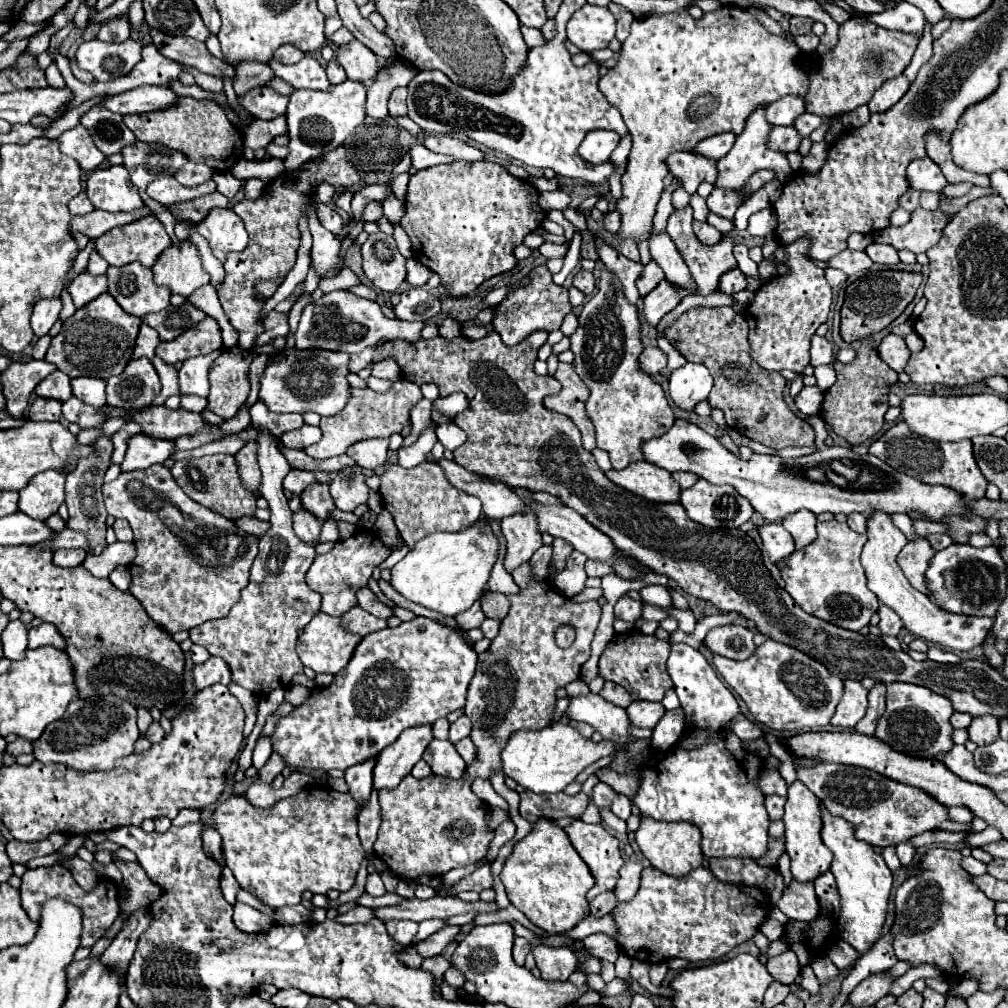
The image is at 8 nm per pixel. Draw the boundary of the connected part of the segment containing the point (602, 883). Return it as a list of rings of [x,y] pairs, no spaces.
[[[576,819],[564,829],[574,849],[584,859],[584,863],[590,867],[592,877],[596,879],[586,899],[592,901],[596,895],[612,891],[618,881],[618,871],[624,865],[618,839],[604,825],[588,825],[580,819]]]

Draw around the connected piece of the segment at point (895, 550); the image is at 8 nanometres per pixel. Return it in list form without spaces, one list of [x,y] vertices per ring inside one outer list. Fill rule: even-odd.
[[[872,511],[868,515],[868,541],[862,551],[862,565],[866,569],[868,587],[880,599],[880,603],[892,607],[900,615],[904,627],[912,635],[920,639],[924,637],[926,641],[938,643],[952,651],[970,651],[972,647],[980,645],[988,633],[988,627],[992,627],[994,617],[968,617],[968,615],[952,615],[948,611],[946,613],[940,611],[940,607],[936,607],[924,593],[914,589],[904,577],[904,573],[900,571],[896,563],[896,555],[900,553],[904,543],[906,543],[906,535],[892,525],[890,515],[882,511]]]

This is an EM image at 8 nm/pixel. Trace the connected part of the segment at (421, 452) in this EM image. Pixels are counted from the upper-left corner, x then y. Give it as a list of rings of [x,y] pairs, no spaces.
[[[426,429],[426,431],[422,431],[422,435],[418,437],[416,443],[412,443],[410,447],[402,447],[398,451],[398,463],[402,467],[420,465],[428,459],[434,445],[436,445],[436,433],[434,433],[434,429]]]

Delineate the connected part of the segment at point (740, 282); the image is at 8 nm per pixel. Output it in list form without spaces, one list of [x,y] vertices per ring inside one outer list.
[[[732,269],[732,271],[726,271],[722,277],[720,277],[720,291],[730,295],[734,291],[742,291],[746,289],[746,277],[740,269]]]

